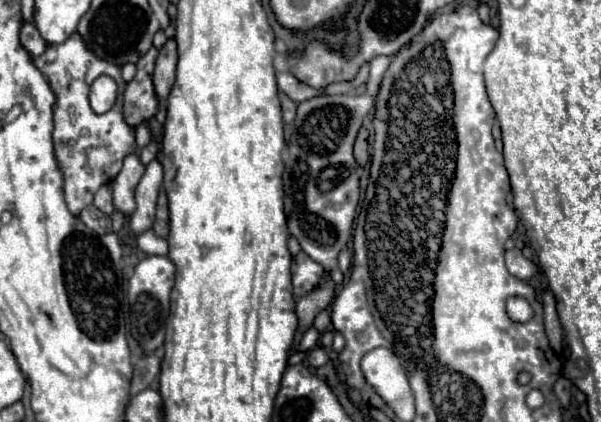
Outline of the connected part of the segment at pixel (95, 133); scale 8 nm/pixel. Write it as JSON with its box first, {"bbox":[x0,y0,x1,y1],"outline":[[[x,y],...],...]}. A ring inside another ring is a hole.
{"bbox":[32,33,134,217],"outline":[[[72,33],[60,45],[48,45],[46,51],[38,57],[32,57],[34,65],[42,75],[48,77],[50,89],[56,95],[54,103],[54,157],[58,161],[58,169],[64,177],[64,199],[76,217],[88,205],[92,205],[94,193],[102,187],[102,183],[110,183],[118,171],[122,169],[122,161],[126,155],[134,153],[134,127],[124,121],[122,113],[122,93],[126,89],[126,81],[120,75],[120,67],[108,61],[98,59],[82,41],[78,33]],[[108,75],[118,83],[118,101],[114,107],[98,115],[90,109],[88,91],[96,77]]]}

